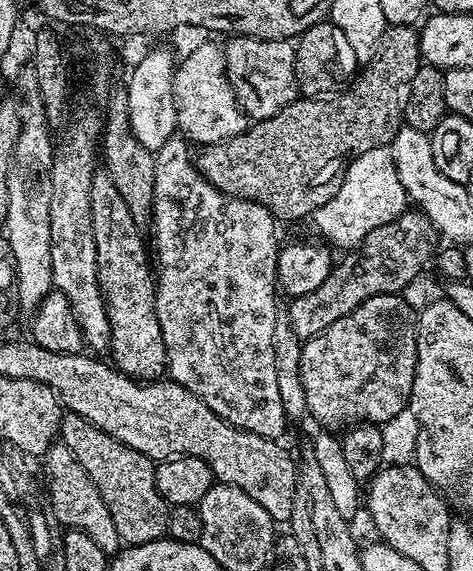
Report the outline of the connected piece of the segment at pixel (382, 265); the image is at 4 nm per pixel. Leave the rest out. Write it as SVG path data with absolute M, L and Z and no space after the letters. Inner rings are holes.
M407 210L397 217L392 223L385 223L384 226L377 227L368 234L367 238L359 244L358 250L354 255L352 262L346 260L331 269L330 274L321 286L316 286L316 290L312 290L312 294L304 294L303 296L295 296L289 301L290 313L288 319L294 333L297 334L299 340L305 342L311 340L313 336L319 336L324 330L328 330L328 326L339 321L340 318L346 317L356 308L362 305L368 298L378 296L380 293L392 293L394 295L403 293L423 270L424 266L431 263L436 252L434 242L437 242L438 235L434 228L434 224L426 215L417 210Z

